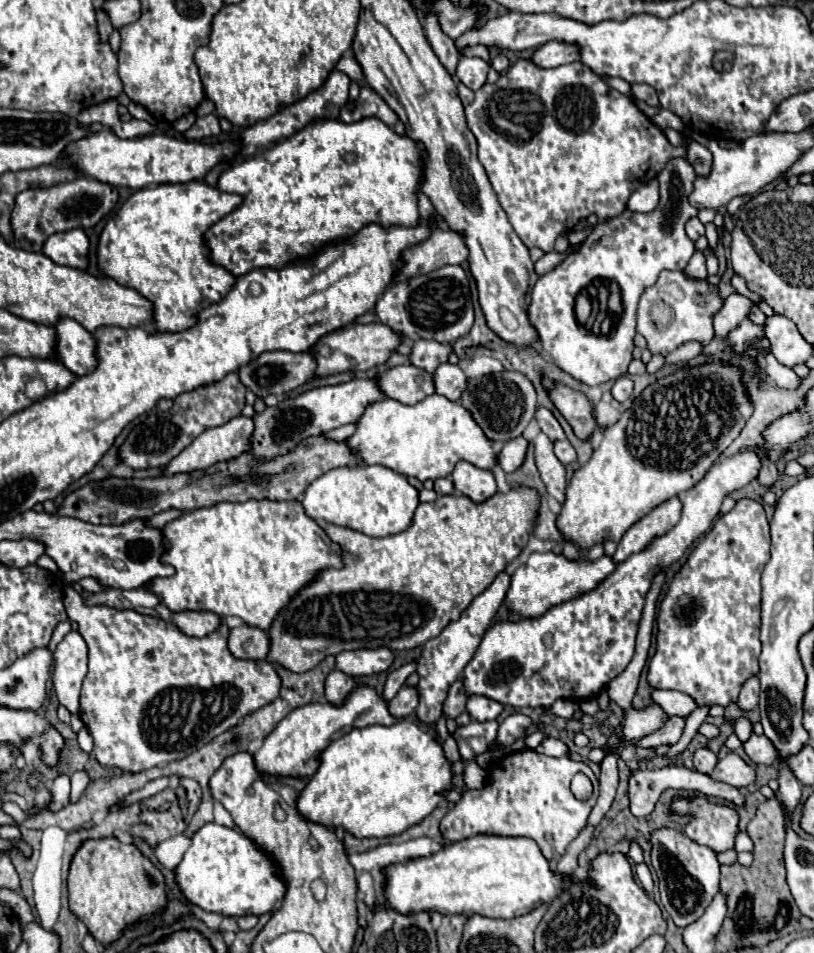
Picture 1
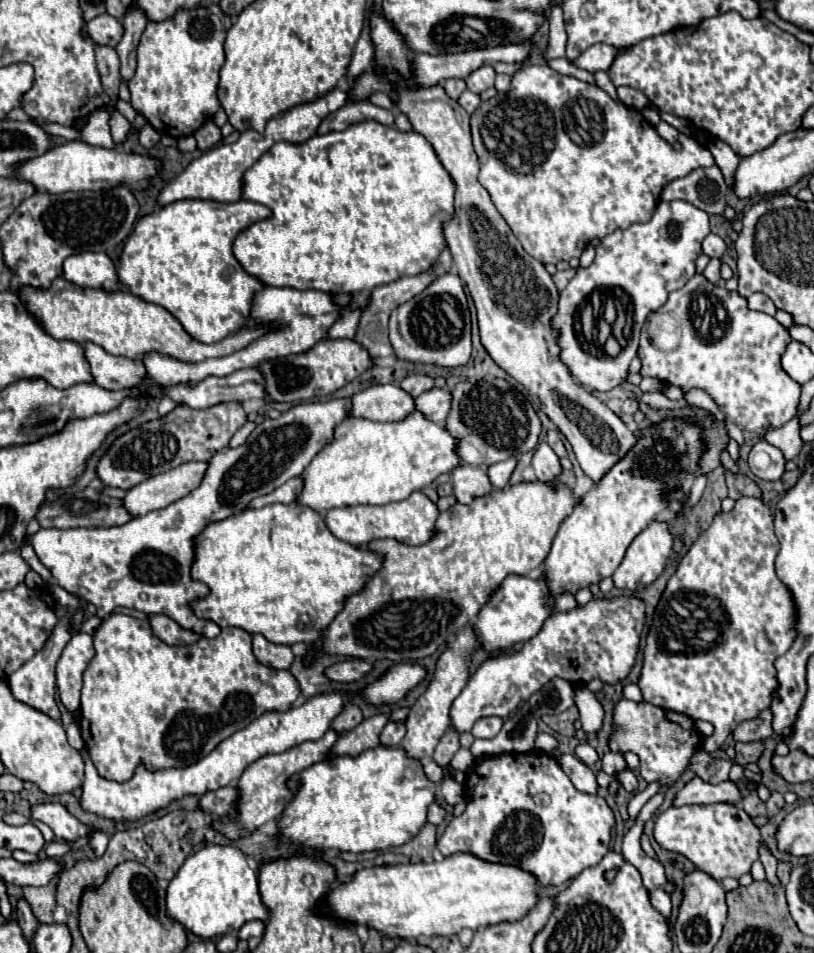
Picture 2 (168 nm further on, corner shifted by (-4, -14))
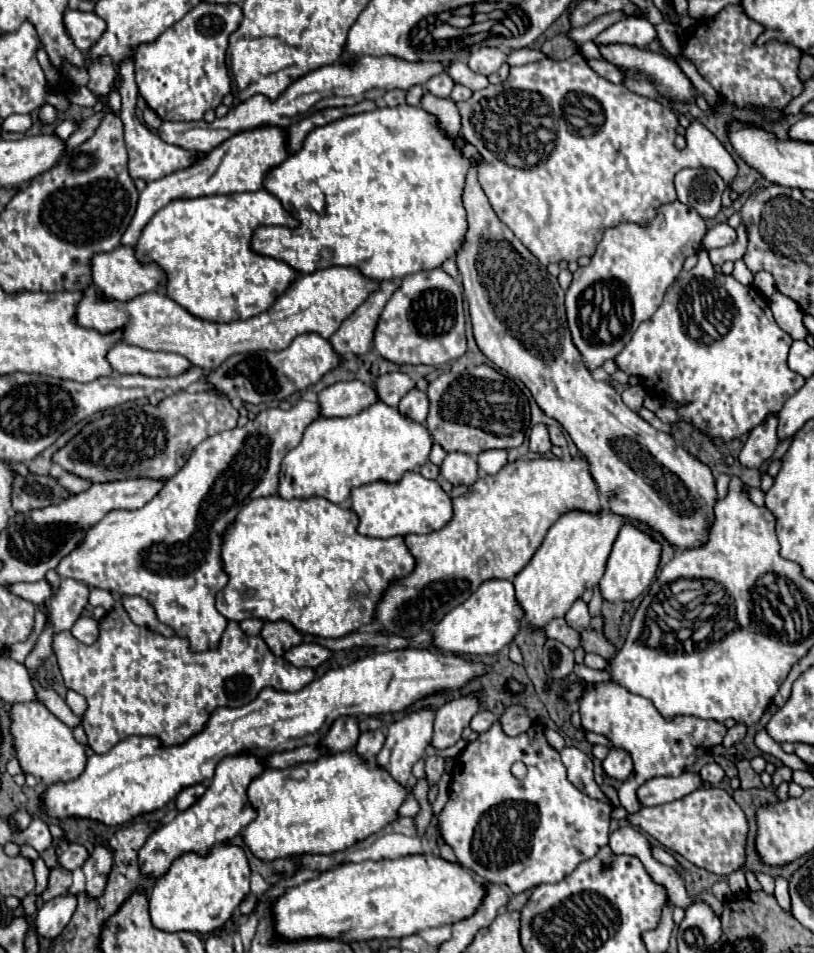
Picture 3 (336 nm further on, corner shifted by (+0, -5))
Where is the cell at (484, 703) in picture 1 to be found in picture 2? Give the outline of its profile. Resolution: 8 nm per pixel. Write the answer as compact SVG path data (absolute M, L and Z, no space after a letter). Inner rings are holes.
M483 717L479 719L479 723L475 723L473 727L473 737L481 737L481 739L491 739L495 737L503 727L503 719L501 717Z

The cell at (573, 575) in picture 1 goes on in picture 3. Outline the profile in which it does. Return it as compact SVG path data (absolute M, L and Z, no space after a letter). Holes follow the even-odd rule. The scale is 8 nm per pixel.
M487 580L483 582L469 600L453 608L433 632L435 644L445 652L461 652L461 654L495 654L503 646L507 646L521 624L525 622L523 608L515 598L515 586L509 580Z

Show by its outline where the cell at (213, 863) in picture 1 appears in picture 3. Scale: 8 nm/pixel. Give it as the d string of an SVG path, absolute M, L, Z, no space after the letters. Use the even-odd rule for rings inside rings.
M217 844L207 856L187 852L179 856L169 872L161 876L151 892L149 912L153 926L163 932L213 932L221 928L233 910L249 894L249 864L243 848L233 844Z

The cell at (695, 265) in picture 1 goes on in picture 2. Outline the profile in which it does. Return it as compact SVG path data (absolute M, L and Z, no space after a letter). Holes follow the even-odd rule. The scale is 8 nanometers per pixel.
M711 259L709 265L705 267L703 275L711 281L711 283L717 283L721 279L721 259Z

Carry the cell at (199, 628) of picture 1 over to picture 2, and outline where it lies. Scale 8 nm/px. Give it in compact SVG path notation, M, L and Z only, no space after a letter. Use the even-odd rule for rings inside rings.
M149 615L149 625L153 635L167 645L187 645L199 639L193 631L183 631L173 619L167 619L167 615Z

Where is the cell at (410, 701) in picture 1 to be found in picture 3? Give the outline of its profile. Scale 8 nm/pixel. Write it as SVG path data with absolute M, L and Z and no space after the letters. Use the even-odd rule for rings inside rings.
M379 728L379 730L361 732L355 750L357 750L357 754L359 754L365 762L371 762L371 760L379 754L379 750L383 748L383 742L385 742L385 732L383 732L381 728Z

